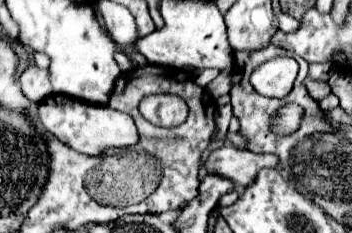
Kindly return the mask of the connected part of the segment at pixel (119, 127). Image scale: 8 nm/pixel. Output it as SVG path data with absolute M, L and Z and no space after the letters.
M49 95L39 105L39 117L47 131L83 155L101 155L109 147L131 147L139 141L133 119L127 113L79 101L67 95Z

